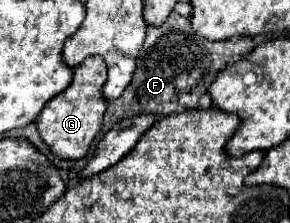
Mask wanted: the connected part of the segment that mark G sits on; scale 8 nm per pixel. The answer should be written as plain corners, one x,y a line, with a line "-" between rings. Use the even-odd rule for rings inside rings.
100,56
86,58
80,66
74,68
74,78
70,86
54,96
44,110
36,118
36,128
40,132
42,142
62,160
80,160
86,156
88,148
92,146
100,126
102,114
106,110
106,100
102,98
102,84
106,82
106,64

